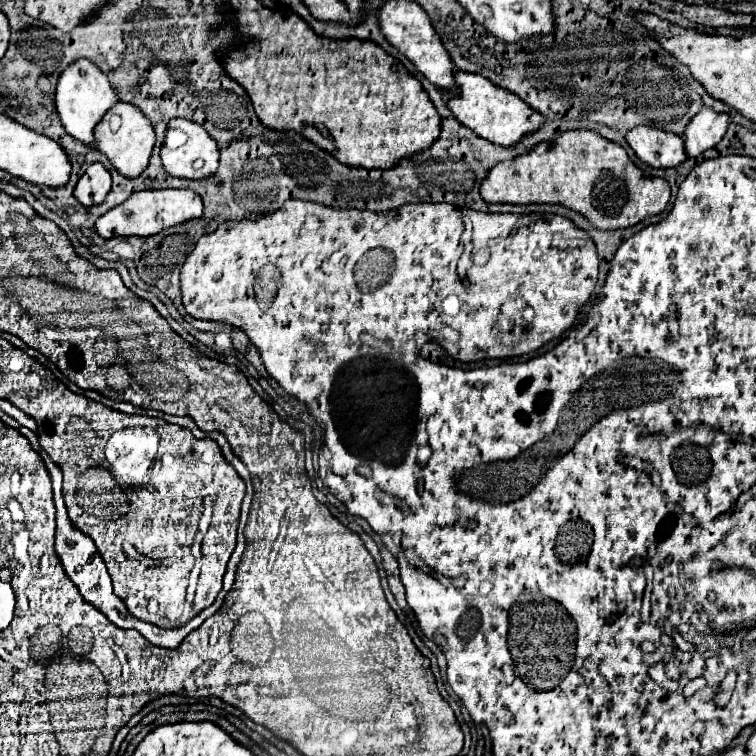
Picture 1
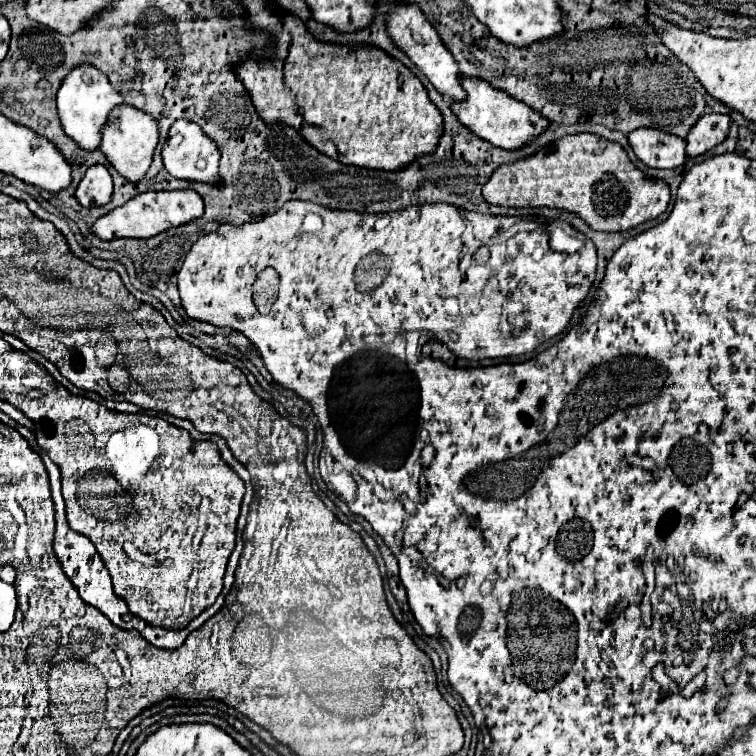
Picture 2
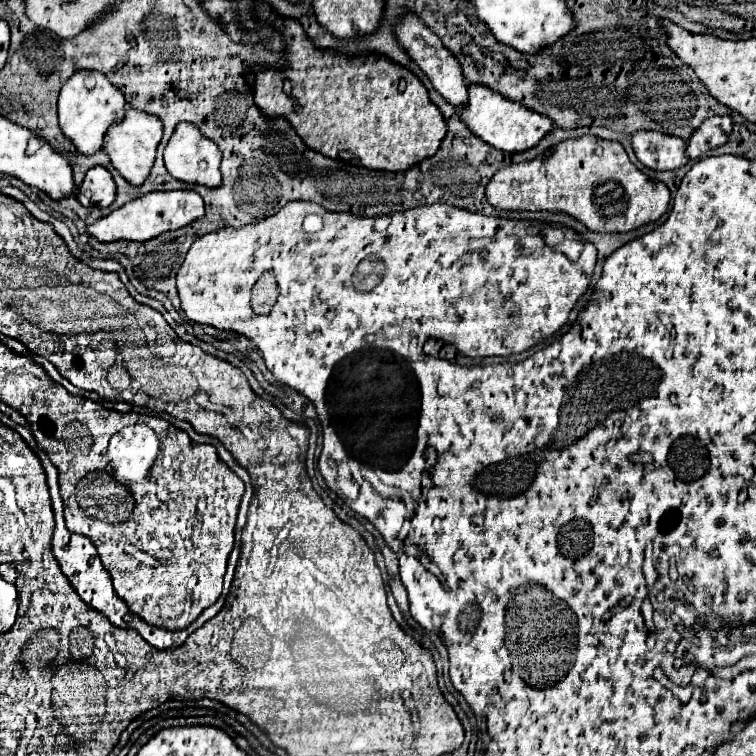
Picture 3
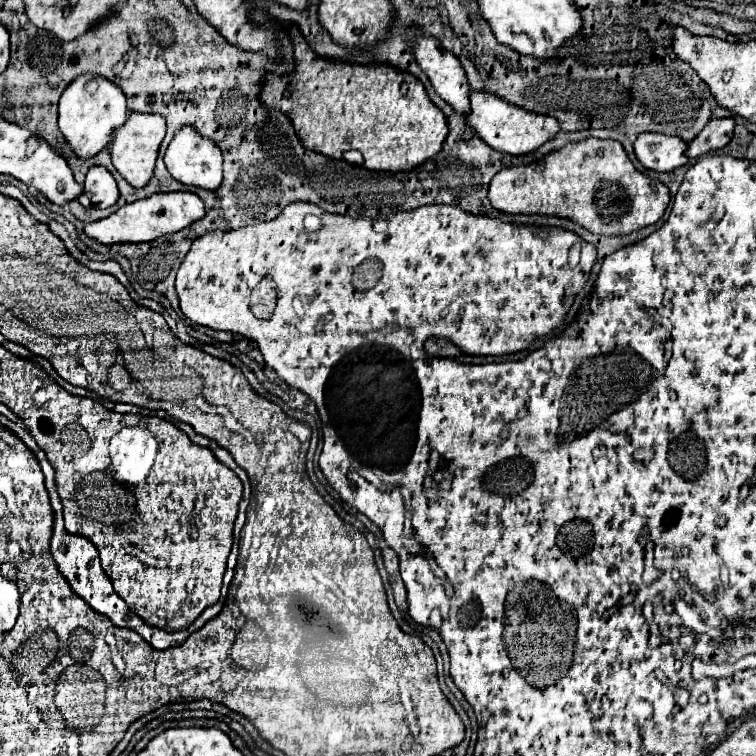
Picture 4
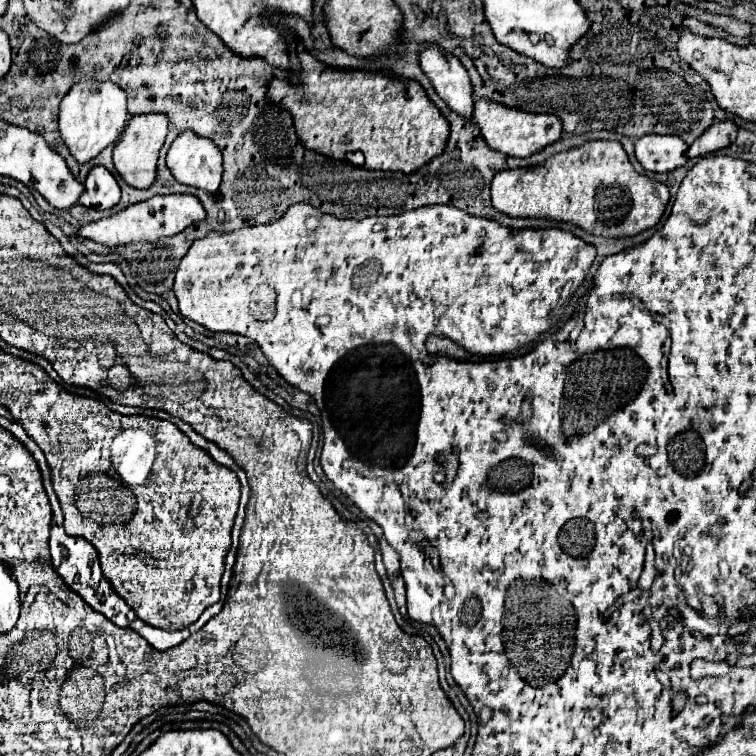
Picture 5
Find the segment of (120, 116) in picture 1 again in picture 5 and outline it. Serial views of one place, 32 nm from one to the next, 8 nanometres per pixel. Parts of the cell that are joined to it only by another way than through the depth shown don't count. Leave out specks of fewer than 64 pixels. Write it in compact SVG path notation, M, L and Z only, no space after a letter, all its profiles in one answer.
M140 114L130 118L130 124L120 134L120 140L114 148L114 166L126 184L132 188L150 188L156 180L158 154L168 134L168 116L166 114Z

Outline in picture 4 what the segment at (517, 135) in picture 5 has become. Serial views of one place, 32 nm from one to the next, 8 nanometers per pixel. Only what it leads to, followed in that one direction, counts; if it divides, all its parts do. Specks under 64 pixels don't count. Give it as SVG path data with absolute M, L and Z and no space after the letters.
M472 92L470 100L472 100L472 112L466 116L466 120L472 124L472 128L476 128L478 136L488 146L492 146L494 150L500 150L504 154L526 156L526 154L534 152L536 148L540 148L542 144L546 144L548 140L556 138L556 134L560 132L560 124L556 118L546 116L546 114L526 112L524 108L512 106L512 104L500 100L498 96L492 96L486 92Z

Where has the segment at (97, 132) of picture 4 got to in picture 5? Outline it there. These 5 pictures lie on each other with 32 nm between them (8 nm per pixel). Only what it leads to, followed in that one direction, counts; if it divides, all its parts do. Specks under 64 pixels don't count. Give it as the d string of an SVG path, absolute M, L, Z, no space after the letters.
M82 80L80 84L88 86L72 88L72 92L68 92L68 96L64 96L60 104L60 136L68 146L70 154L74 156L74 160L84 164L96 158L106 146L118 140L120 132L126 126L128 110L126 110L126 94L118 84L94 80Z

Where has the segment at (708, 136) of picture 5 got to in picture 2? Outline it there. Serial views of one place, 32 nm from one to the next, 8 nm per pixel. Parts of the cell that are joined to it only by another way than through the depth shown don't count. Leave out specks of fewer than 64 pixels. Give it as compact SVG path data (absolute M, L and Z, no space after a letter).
M706 112L700 118L700 124L696 124L696 128L692 128L686 138L686 154L690 158L702 156L704 152L708 152L714 146L718 146L720 142L724 142L728 136L728 130L730 130L728 114Z

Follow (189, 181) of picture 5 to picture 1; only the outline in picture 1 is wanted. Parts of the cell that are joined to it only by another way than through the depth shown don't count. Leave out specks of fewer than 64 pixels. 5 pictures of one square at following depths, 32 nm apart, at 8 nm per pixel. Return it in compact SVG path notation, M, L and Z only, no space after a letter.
M176 118L172 120L172 124L168 124L168 132L166 132L164 146L160 150L160 158L170 176L188 178L188 180L204 180L208 176L214 176L218 168L220 152L218 152L216 142L208 136L208 132L204 132L200 124L186 120L186 118Z

